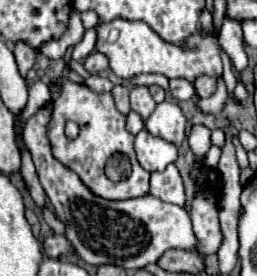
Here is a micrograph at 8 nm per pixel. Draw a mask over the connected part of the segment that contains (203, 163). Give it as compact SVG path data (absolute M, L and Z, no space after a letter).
M211 147L209 153L201 161L195 159L195 163L189 169L189 177L193 179L193 185L195 185L195 197L193 197L193 203L191 203L189 217L193 221L193 233L195 233L197 241L199 241L197 253L201 253L201 255L217 253L219 245L223 243L223 231L221 231L221 225L219 225L219 201L223 199L223 189L219 187L221 175L217 171L219 155L221 155L221 149Z

